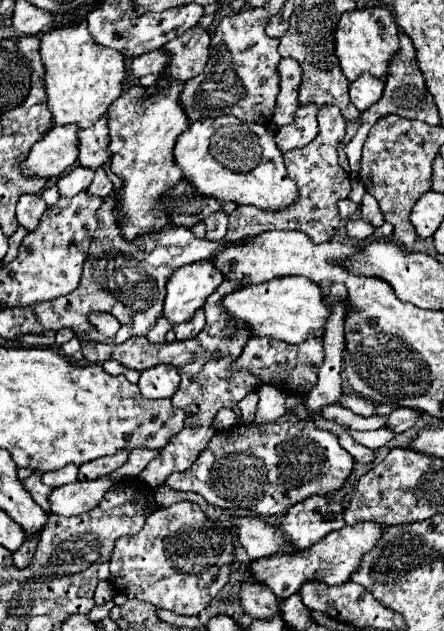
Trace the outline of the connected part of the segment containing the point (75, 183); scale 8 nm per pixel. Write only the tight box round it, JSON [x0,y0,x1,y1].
[57,165,93,195]

